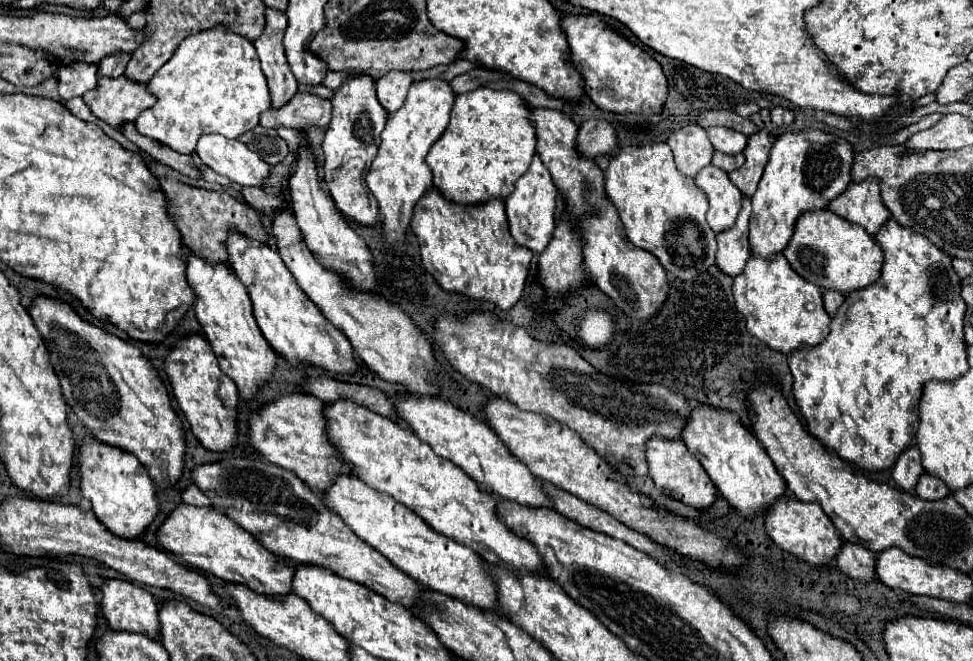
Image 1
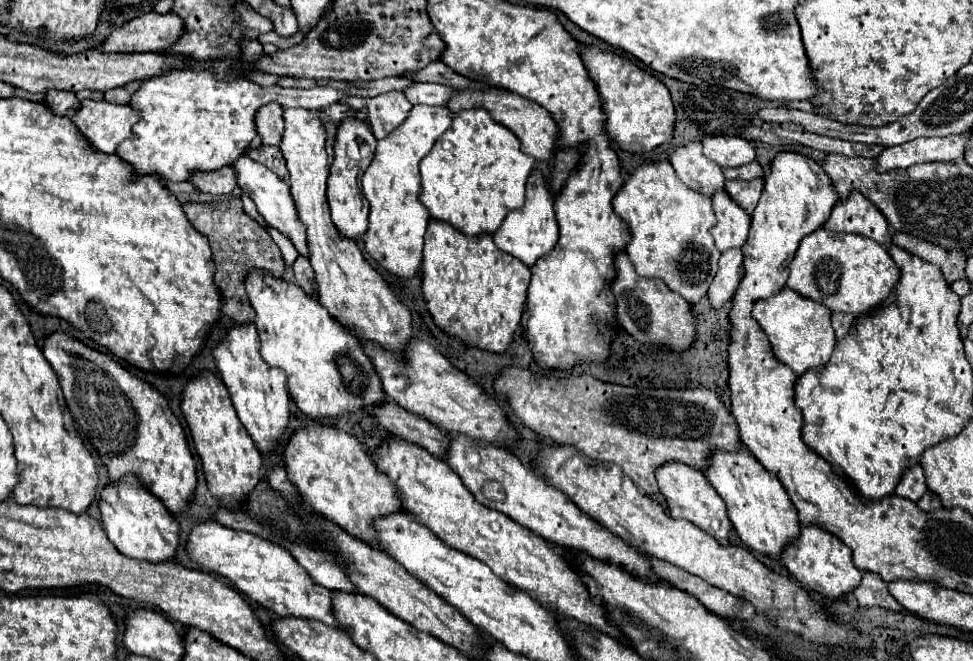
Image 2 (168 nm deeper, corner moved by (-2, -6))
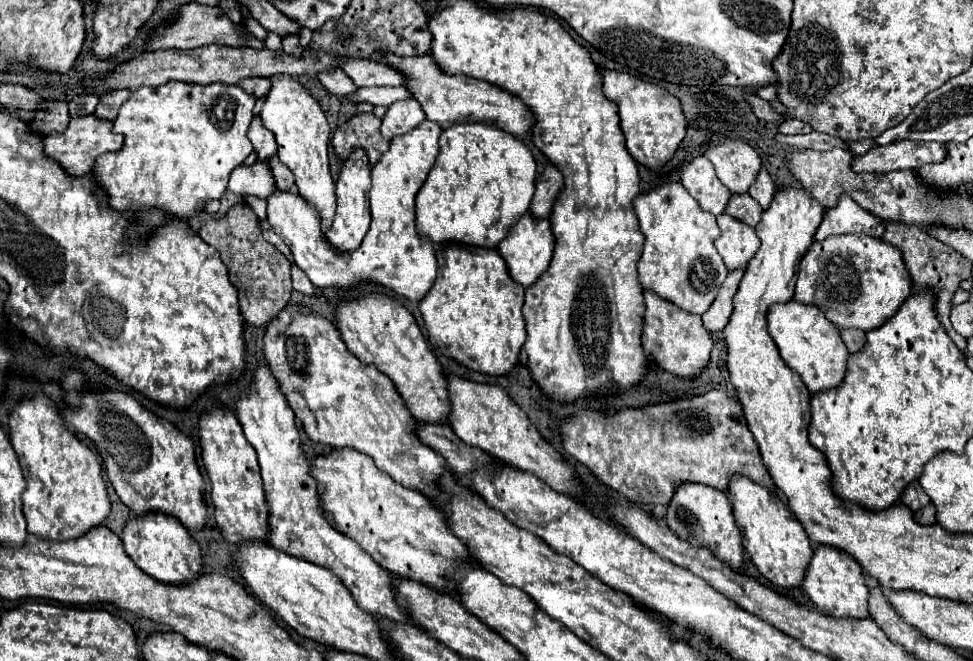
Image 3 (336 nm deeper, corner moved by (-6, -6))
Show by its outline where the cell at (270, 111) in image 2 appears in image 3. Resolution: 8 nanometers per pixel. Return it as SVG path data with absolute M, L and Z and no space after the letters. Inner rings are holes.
M259 116L253 118L247 136L249 136L251 144L253 144L253 152L257 154L257 160L265 160L265 158L271 158L271 156L277 154L275 136L267 128L263 128Z

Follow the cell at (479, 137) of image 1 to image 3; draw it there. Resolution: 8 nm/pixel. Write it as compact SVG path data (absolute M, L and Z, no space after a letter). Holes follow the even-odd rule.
M455 124L443 130L439 146L437 162L415 200L417 234L435 246L457 242L497 248L515 220L529 210L535 192L531 150L493 124Z

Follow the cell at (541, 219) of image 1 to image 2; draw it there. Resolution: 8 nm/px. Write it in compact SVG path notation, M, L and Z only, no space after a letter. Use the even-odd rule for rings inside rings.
M533 170L527 180L525 206L521 210L511 210L505 216L501 226L495 230L493 240L503 252L519 258L527 266L533 266L541 256L551 252L551 248L557 244L557 220L553 210L553 198L541 170Z

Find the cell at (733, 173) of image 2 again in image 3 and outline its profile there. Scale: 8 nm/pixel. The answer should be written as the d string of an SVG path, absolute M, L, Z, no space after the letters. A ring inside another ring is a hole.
M761 168L759 176L757 176L757 182L749 190L749 196L753 200L757 200L763 210L767 210L769 204L771 204L771 200L773 200L773 194L775 194L775 184L773 184L769 172L765 168Z

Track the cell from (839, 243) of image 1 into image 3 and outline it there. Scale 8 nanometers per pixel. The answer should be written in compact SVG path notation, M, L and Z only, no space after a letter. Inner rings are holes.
M843 234L811 244L811 248L807 250L807 254L799 264L799 276L793 300L797 300L799 304L815 304L827 316L827 320L833 322L839 330L859 328L863 332L869 332L873 328L879 328L887 318L891 318L909 296L911 296L911 276L905 268L899 248L867 234L859 236Z

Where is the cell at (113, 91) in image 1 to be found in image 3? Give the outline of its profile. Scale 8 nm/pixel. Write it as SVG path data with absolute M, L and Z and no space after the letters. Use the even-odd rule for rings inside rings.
M89 114L83 118L71 118L71 122L63 134L47 136L43 140L43 154L47 158L59 162L69 176L81 178L91 170L91 166L99 154L117 152L121 146L123 146L123 136L113 132L113 124L107 120L99 120L93 114Z

